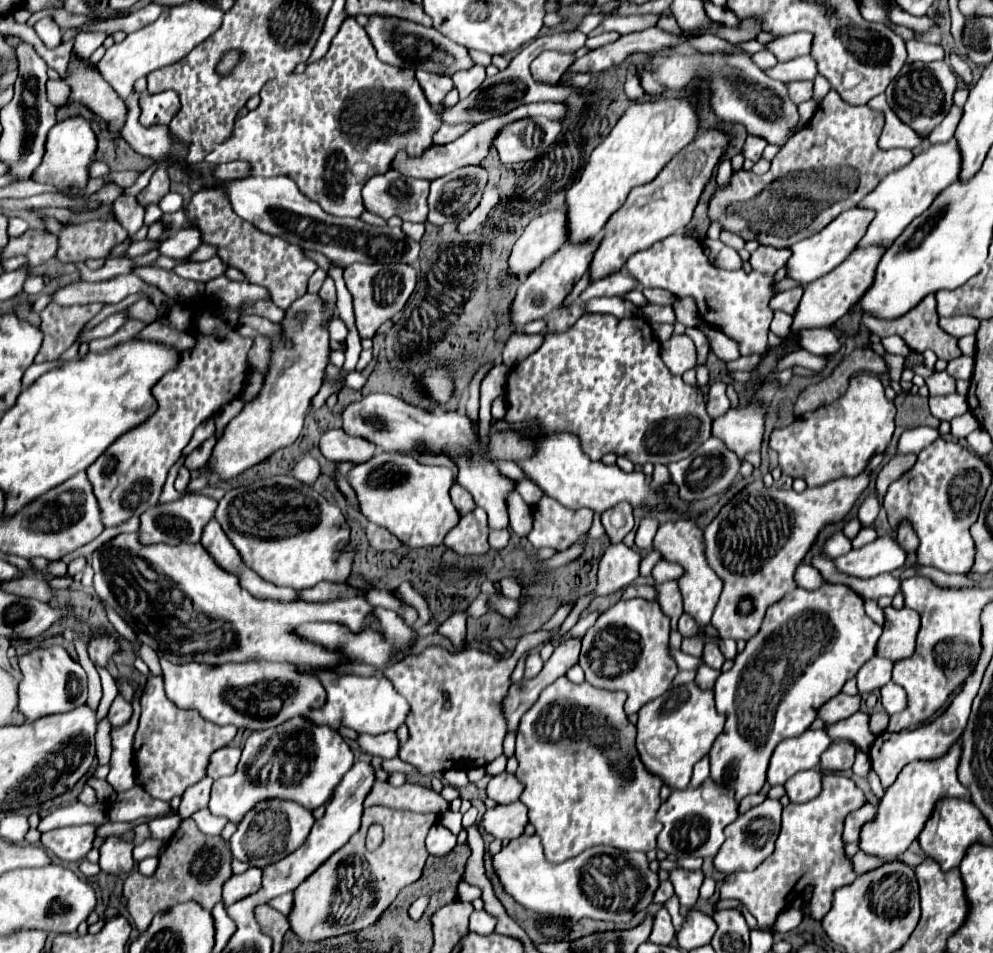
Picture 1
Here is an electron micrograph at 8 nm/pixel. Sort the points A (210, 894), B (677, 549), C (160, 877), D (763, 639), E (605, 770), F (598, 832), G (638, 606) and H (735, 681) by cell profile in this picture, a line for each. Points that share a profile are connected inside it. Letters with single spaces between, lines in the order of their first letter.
A C
B
D H
E F
G

